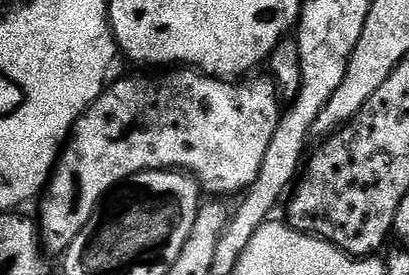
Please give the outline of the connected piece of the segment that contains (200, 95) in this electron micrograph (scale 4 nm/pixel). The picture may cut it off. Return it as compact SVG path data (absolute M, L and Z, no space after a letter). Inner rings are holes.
M173 68L168 72L158 74L161 74L158 78L121 78L114 86L113 83L106 85L104 92L86 108L85 113L78 120L67 145L57 159L57 165L43 191L43 197L40 199L42 202L41 218L39 217L39 241L50 255L52 255L51 253L57 254L57 256L64 255L65 249L73 243L75 236L79 236L79 232L83 232L87 220L91 220L91 216L97 211L98 206L102 205L106 195L114 188L120 187L121 183L129 181L137 174L142 174L145 170L176 170L192 174L202 191L209 196L240 195L248 190L249 185L257 179L259 167L263 165L263 155L267 153L267 144L271 144L271 136L275 136L275 128L283 113L277 87L273 85L272 81L268 77L257 78L258 76L250 77L248 80L222 80L210 78L209 75L192 68Z

